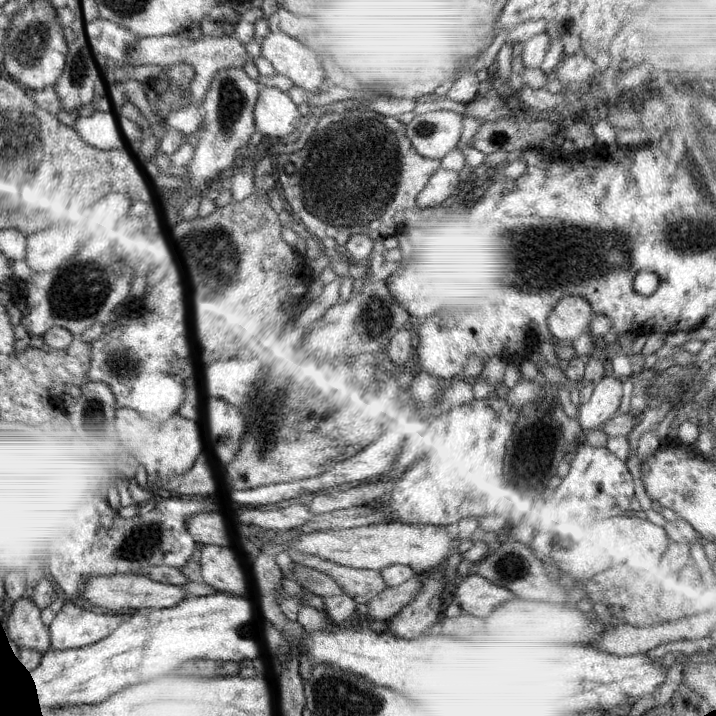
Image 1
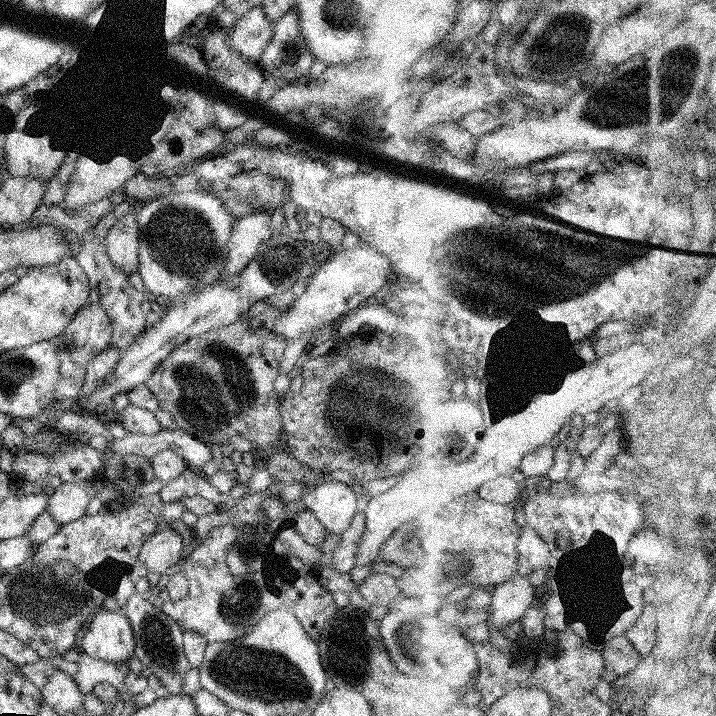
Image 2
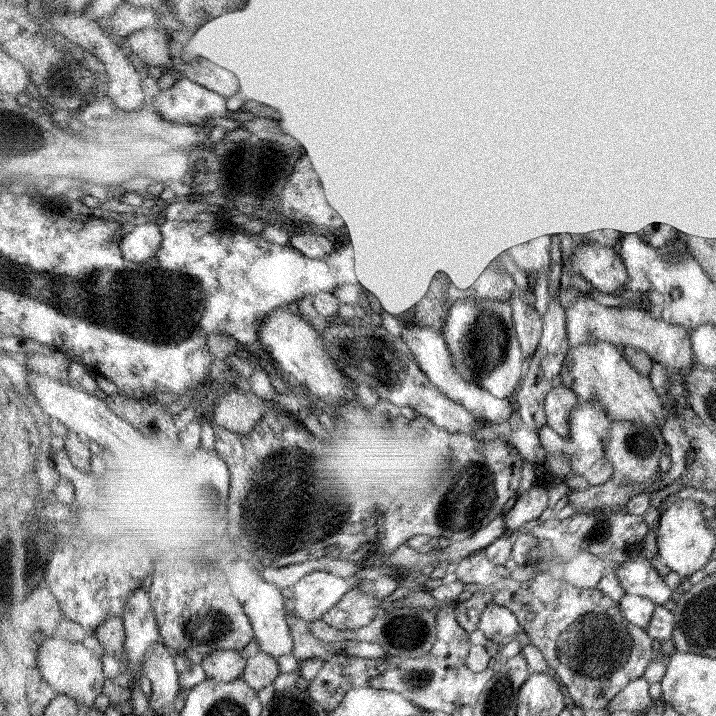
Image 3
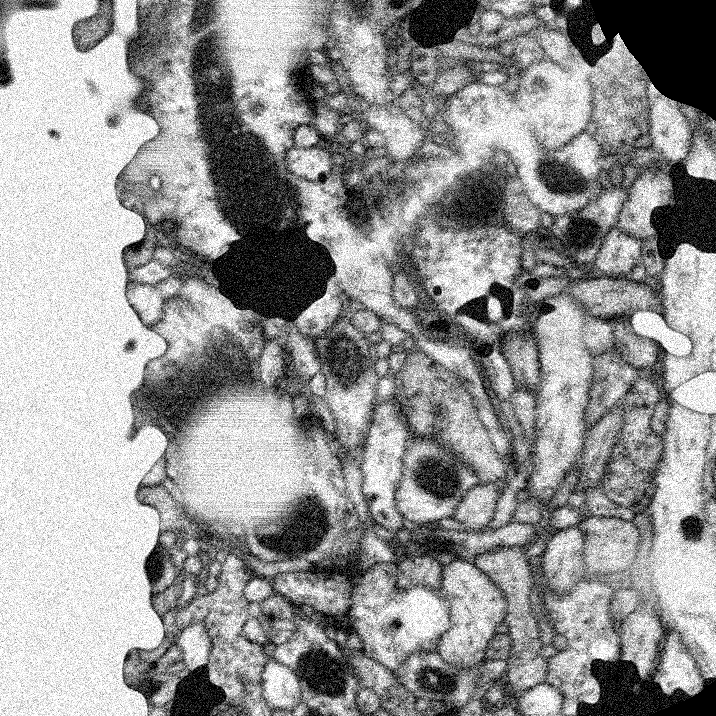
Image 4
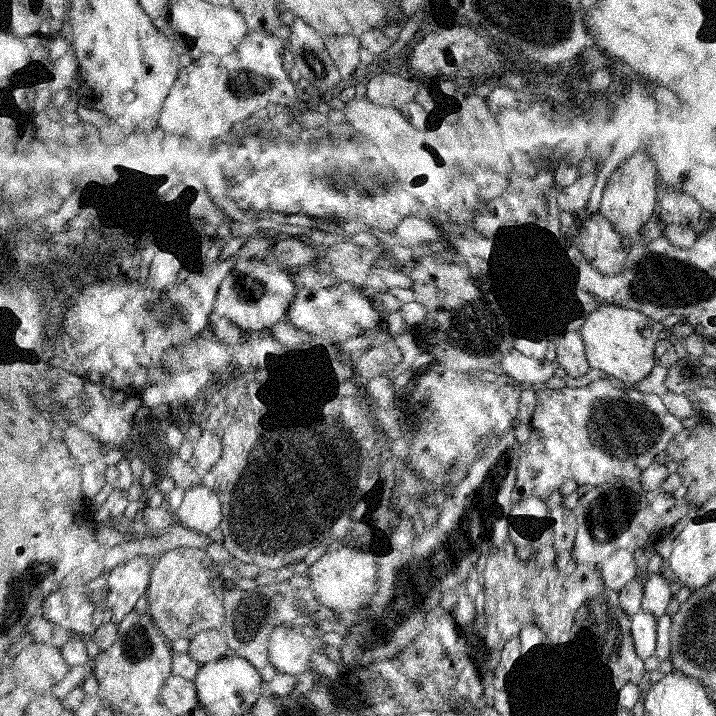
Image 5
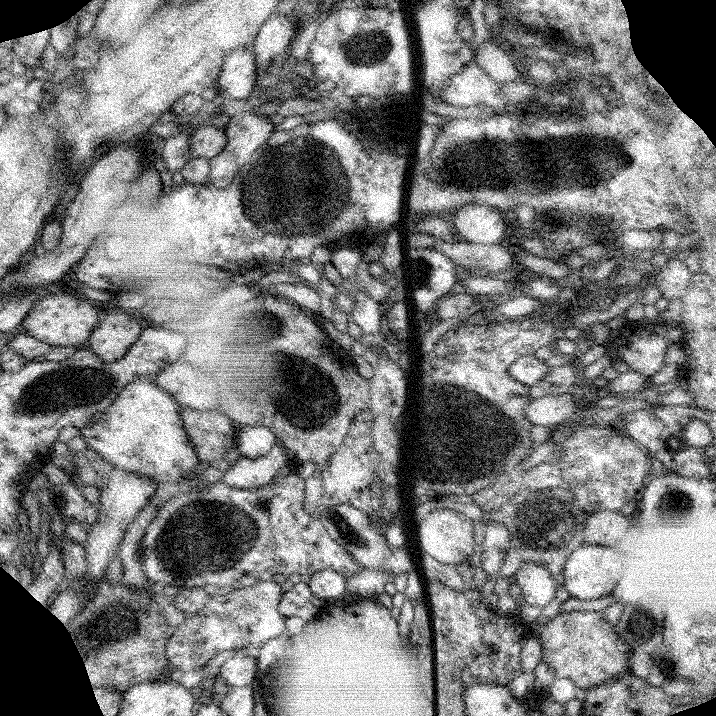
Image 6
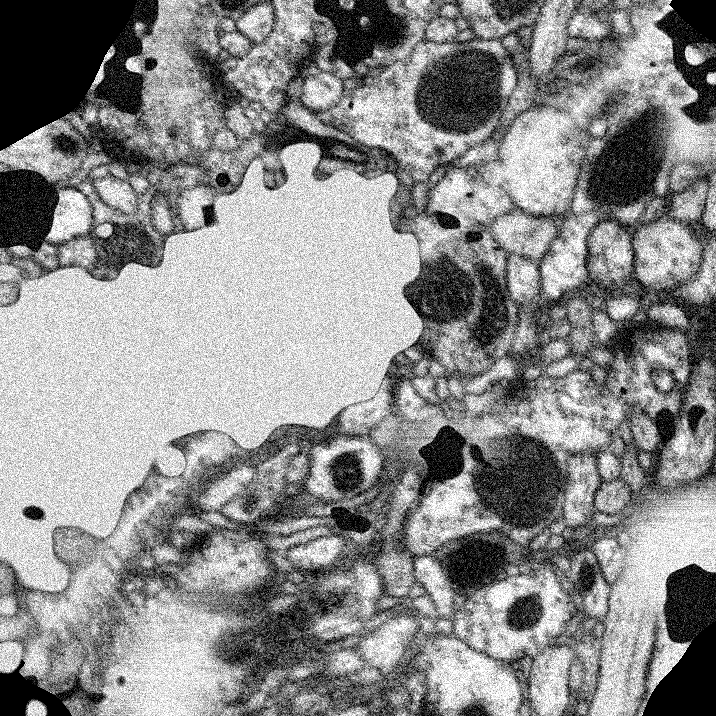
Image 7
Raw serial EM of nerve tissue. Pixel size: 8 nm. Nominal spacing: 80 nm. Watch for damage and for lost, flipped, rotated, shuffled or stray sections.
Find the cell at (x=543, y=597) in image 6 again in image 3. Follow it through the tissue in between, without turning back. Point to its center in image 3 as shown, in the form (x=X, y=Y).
(x=264, y=605)

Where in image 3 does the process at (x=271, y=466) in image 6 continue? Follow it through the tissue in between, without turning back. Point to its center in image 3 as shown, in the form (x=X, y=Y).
(x=432, y=350)

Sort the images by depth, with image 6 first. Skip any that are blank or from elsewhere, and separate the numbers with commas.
6, 7, 5, 1, 4, 3, 2

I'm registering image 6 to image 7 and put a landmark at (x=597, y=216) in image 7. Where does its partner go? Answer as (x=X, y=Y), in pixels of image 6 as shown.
(x=106, y=373)

